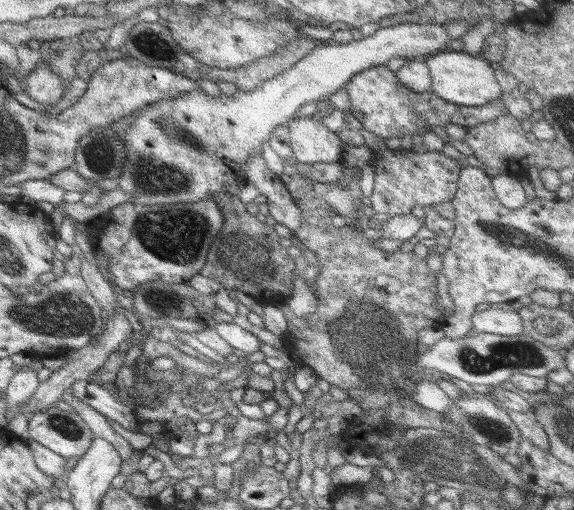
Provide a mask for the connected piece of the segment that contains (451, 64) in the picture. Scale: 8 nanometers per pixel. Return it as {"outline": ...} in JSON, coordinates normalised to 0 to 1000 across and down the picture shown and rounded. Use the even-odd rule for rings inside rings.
{"outline":[[[768,100],[739,116],[751,147],[749,178],[791,206],[836,210],[845,202],[871,192],[876,178],[862,153],[862,137],[850,118],[808,100]]]}

